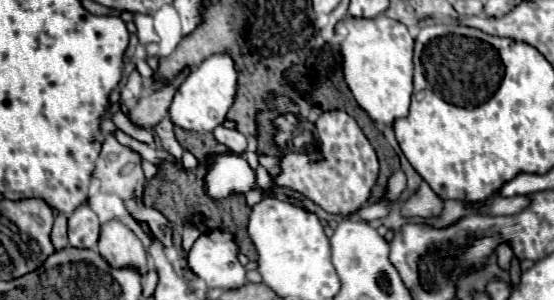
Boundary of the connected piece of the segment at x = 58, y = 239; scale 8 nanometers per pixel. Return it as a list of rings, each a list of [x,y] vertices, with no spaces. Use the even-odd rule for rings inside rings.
[[[59,213],[55,217],[55,225],[53,225],[53,231],[51,231],[51,243],[57,251],[67,247],[67,217],[63,213]]]

